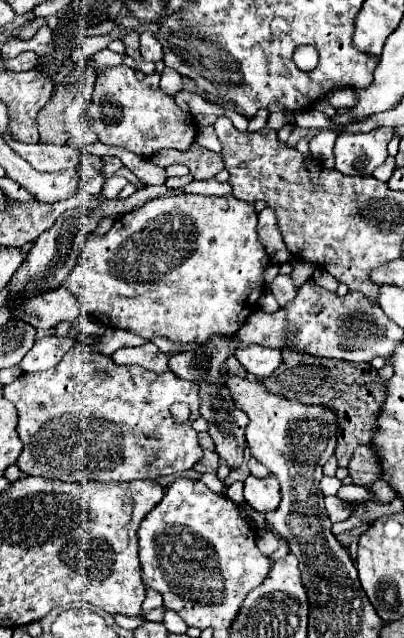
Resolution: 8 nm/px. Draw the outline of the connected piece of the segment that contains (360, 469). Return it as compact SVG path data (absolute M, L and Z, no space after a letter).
M370 445L358 447L352 453L352 459L348 463L348 473L352 477L352 483L362 485L362 487L368 487L368 485L372 485L372 481L380 479L378 469L380 469L380 465L378 465L376 453L372 451Z

